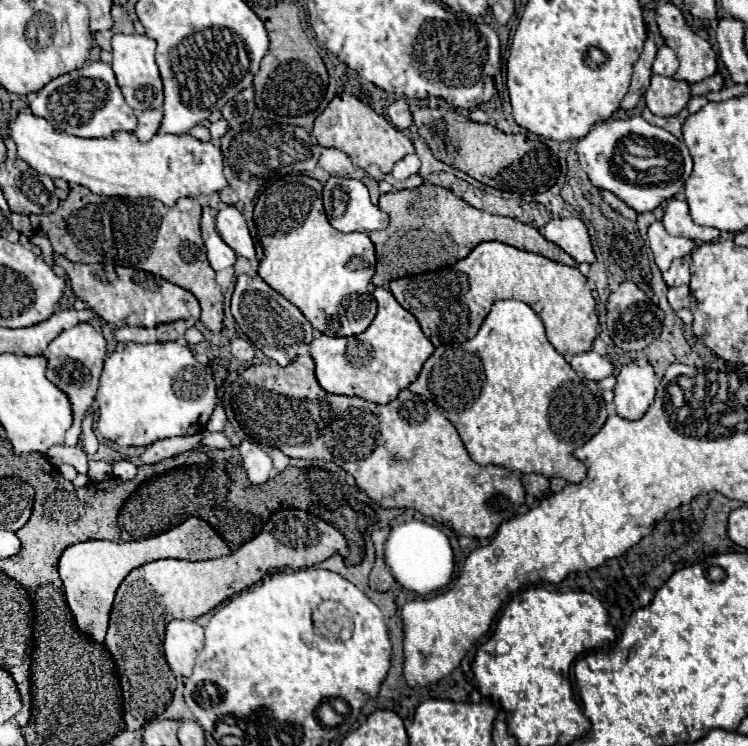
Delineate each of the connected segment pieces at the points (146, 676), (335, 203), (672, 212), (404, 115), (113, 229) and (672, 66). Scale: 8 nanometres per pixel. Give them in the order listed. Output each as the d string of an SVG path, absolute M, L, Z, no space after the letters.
M292 508L278 510L268 518L266 524L268 524L268 528L264 528L254 540L246 542L230 556L212 558L212 560L204 560L204 562L154 560L154 562L148 562L140 568L134 568L124 578L124 582L120 584L116 598L114 598L114 606L110 612L110 626L108 626L108 634L106 634L104 644L106 644L106 650L112 654L112 660L116 664L116 672L120 676L120 688L122 688L122 698L124 698L124 722L126 722L128 730L142 728L152 718L160 716L164 712L164 708L172 702L172 694L176 690L176 678L172 676L170 666L164 658L162 642L164 642L166 622L170 622L174 618L192 618L194 620L194 618L210 612L212 608L216 608L220 602L224 602L232 594L242 592L248 586L256 584L266 574L284 570L288 566L308 568L308 566L314 566L318 562L324 562L332 554L346 548L346 540L336 528L332 528L324 520L320 520L308 512L302 512L302 510L292 510Z
M330 176L322 190L322 202L326 208L328 222L338 232L372 232L372 230L384 230L388 226L388 214L378 210L368 196L368 188L356 180L346 176Z
M672 198L664 210L664 228L670 236L684 236L694 242L714 242L720 238L720 230L698 226L688 214L688 204L684 200Z
M396 100L394 104L388 106L388 118L390 118L392 126L396 126L398 130L406 130L412 126L412 114L404 100Z
M72 186L66 200L52 214L40 214L40 232L48 236L52 248L70 262L112 262L162 276L196 296L202 308L200 322L212 330L223 329L222 288L214 280L214 270L206 260L200 236L202 206L194 198L180 198L172 210L158 200L106 198L92 194L84 186Z
M660 46L658 48L658 56L654 60L652 72L654 74L662 74L662 76L674 76L678 70L678 56L672 48L668 46Z

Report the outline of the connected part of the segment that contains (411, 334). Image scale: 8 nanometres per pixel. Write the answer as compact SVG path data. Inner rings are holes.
M376 288L374 298L378 302L376 318L360 336L330 338L320 334L318 340L310 342L310 356L314 360L316 380L326 392L388 404L418 378L434 346L416 324L416 318L396 302L390 290Z

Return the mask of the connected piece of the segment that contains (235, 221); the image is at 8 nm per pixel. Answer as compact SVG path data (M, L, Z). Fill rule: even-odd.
M224 206L216 214L216 230L222 240L236 252L236 256L254 258L254 242L248 232L246 220L236 206Z

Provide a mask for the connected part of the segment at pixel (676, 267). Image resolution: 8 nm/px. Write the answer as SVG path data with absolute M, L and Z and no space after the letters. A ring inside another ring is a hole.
M684 256L684 258L674 260L672 266L670 266L670 270L664 272L664 282L666 282L668 286L682 286L682 284L688 284L688 282L690 282L688 262L690 262L690 256Z

